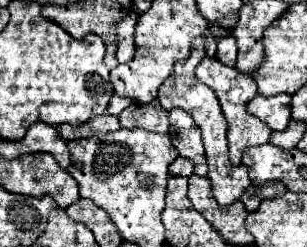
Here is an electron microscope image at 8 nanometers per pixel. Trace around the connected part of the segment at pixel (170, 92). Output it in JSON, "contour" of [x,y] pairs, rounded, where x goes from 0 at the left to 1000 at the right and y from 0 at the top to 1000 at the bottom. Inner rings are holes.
{"contour":[[[645,146],[645,162],[632,162],[632,178],[625,178],[625,219],[606,243],[586,243],[580,259],[567,259],[560,308],[547,308],[547,324],[515,364],[515,413],[528,421],[534,445],[554,445],[567,429],[606,445],[632,478],[632,494],[651,510],[664,599],[671,599],[671,648],[678,648],[678,729],[691,737],[697,802],[710,810],[710,826],[743,834],[801,777],[801,761],[821,745],[821,729],[808,721],[808,696],[788,664],[782,672],[749,664],[749,648],[743,648],[743,567],[736,567],[736,478],[717,445],[704,381],[684,372],[684,356],[671,340],[645,332],[645,316],[632,300],[638,267],[651,259],[651,243],[664,227],[671,227],[664,162]]]}

